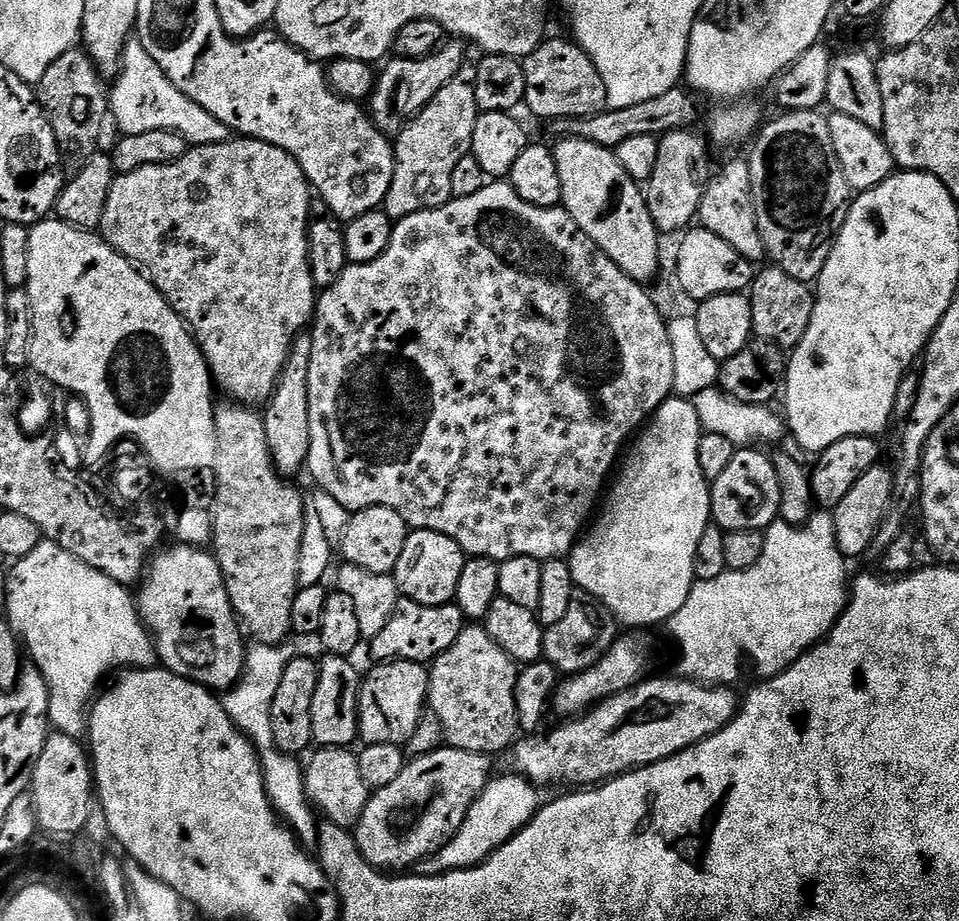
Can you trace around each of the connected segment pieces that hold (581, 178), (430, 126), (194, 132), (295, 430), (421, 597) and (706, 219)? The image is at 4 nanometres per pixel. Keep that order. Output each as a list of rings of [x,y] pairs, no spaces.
[[[577,136],[560,138],[555,141],[552,153],[554,162],[558,162],[558,178],[562,178],[562,198],[560,204],[565,212],[574,218],[574,222],[598,245],[636,284],[645,286],[651,285],[651,280],[660,272],[660,240],[662,234],[654,226],[654,218],[650,218],[648,209],[648,197],[645,189],[641,187],[637,180],[630,178],[626,174],[626,169],[622,167],[622,162],[618,162],[615,151],[611,148],[603,148],[589,140],[583,140]]]
[[[466,62],[462,70],[458,70],[458,74],[454,74],[454,78],[450,78],[450,82],[446,82],[446,86],[442,86],[442,90],[438,90],[438,94],[430,98],[428,105],[395,137],[394,182],[390,182],[390,190],[382,205],[383,211],[388,213],[393,222],[410,214],[440,208],[453,199],[450,185],[454,182],[454,170],[458,167],[458,162],[462,162],[462,158],[466,158],[472,151],[474,126],[481,113],[478,98],[474,98],[474,78],[478,78],[478,63]]]
[[[136,38],[128,41],[120,75],[111,85],[110,116],[114,124],[116,120],[117,126],[121,128],[119,131],[125,136],[146,134],[146,130],[170,130],[183,136],[192,146],[217,144],[230,136],[230,130],[225,124],[206,114],[202,106],[186,98],[186,94],[182,94],[182,90],[178,90],[178,86],[174,86],[170,78],[166,78],[162,66],[158,66],[158,62],[154,62],[154,58],[146,54],[146,50]]]
[[[311,335],[297,336],[288,355],[284,372],[271,399],[263,409],[266,438],[270,442],[270,454],[274,466],[285,478],[296,478],[305,471],[310,454],[310,354],[312,353]]]
[[[417,528],[409,531],[406,546],[402,546],[402,555],[398,557],[395,570],[396,589],[405,600],[413,600],[422,606],[442,606],[455,601],[458,590],[458,578],[462,578],[466,554],[454,538],[438,534],[434,530]]]
[[[747,159],[728,160],[724,165],[719,165],[718,171],[713,175],[708,188],[702,194],[702,202],[698,206],[696,215],[699,227],[710,230],[710,234],[722,238],[742,258],[759,262],[765,259],[762,234],[758,230],[758,214],[752,197],[752,183],[750,182],[750,166]]]

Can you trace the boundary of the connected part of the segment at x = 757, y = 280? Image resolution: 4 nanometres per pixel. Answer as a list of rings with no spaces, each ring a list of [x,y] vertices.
[[[767,266],[755,273],[750,289],[752,297],[752,331],[761,340],[777,344],[779,348],[791,350],[798,342],[802,342],[802,334],[806,334],[806,326],[810,326],[810,314],[814,314],[816,297],[809,285],[798,282],[798,278],[790,278],[781,268]]]

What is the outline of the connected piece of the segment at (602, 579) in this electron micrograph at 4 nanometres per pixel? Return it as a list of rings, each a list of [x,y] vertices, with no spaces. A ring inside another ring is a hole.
[[[676,394],[666,402],[662,402],[662,406],[653,414],[651,420],[644,425],[642,431],[635,437],[634,443],[627,449],[626,455],[623,457],[622,463],[619,465],[618,471],[607,489],[606,499],[602,504],[602,511],[595,517],[591,527],[577,540],[576,547],[572,549],[567,557],[577,589],[591,594],[603,608],[608,609],[612,613],[613,617],[621,625],[629,624],[632,627],[629,629],[644,630],[640,628],[648,628],[651,624],[660,624],[663,620],[664,623],[671,621],[672,616],[678,614],[678,610],[682,610],[682,606],[686,602],[686,598],[690,594],[692,585],[696,580],[696,575],[694,574],[694,550],[698,550],[698,542],[702,539],[702,534],[712,520],[710,481],[702,474],[702,466],[698,466],[698,442],[701,435],[702,429],[698,422],[698,414],[694,410],[691,399],[684,397],[683,400],[679,394]]]

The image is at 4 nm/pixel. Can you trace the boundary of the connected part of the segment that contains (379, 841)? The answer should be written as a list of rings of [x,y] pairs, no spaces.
[[[445,746],[437,752],[405,763],[398,779],[390,782],[390,786],[375,789],[369,795],[366,810],[362,810],[362,818],[354,829],[362,858],[366,858],[366,862],[377,870],[408,870],[411,864],[419,865],[441,852],[454,838],[454,834],[458,834],[462,822],[466,822],[470,806],[482,794],[489,780],[493,779],[492,760],[491,755],[483,752],[467,752]]]

